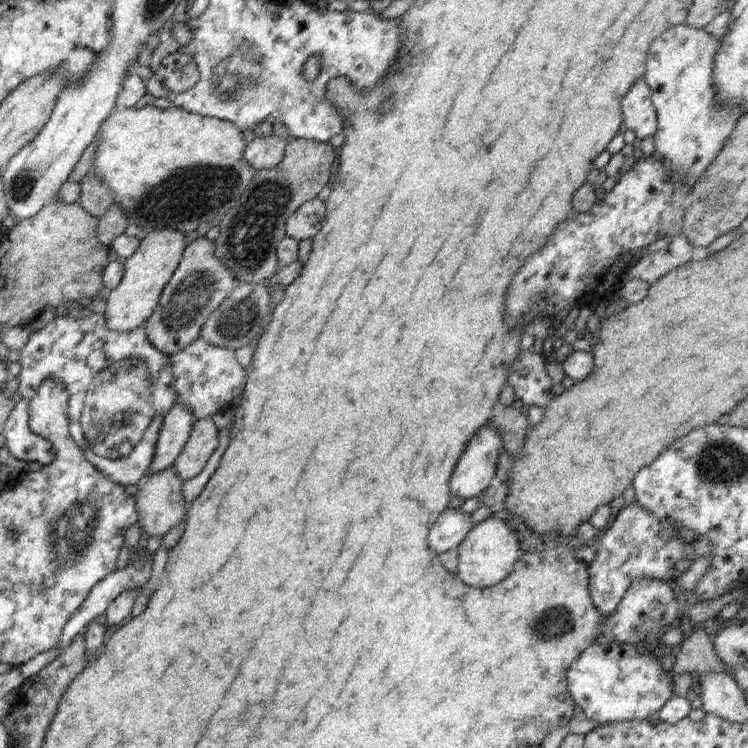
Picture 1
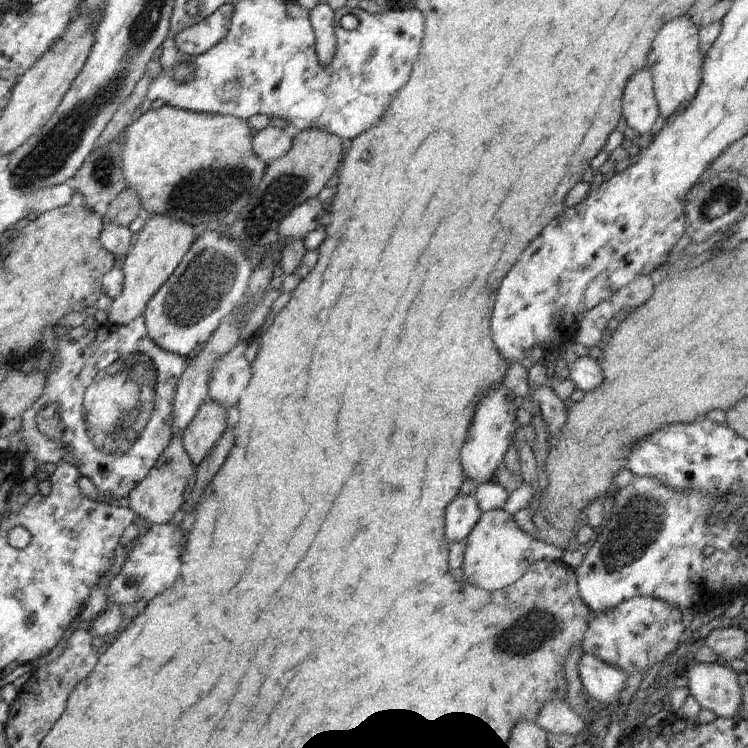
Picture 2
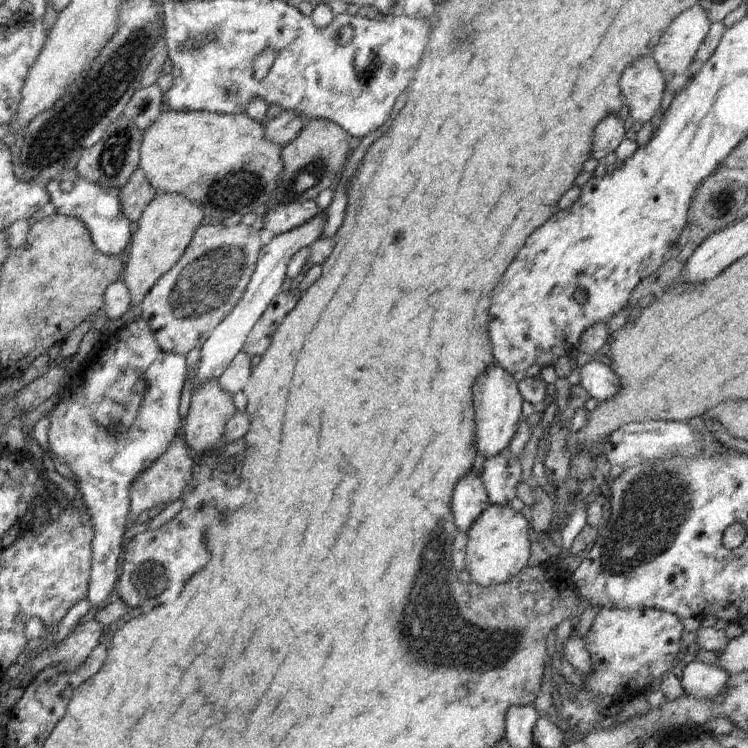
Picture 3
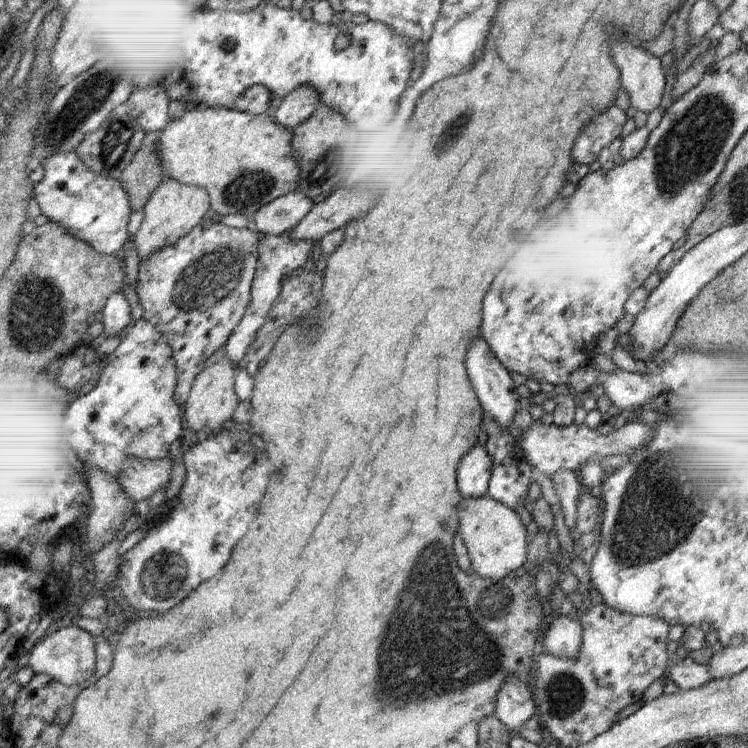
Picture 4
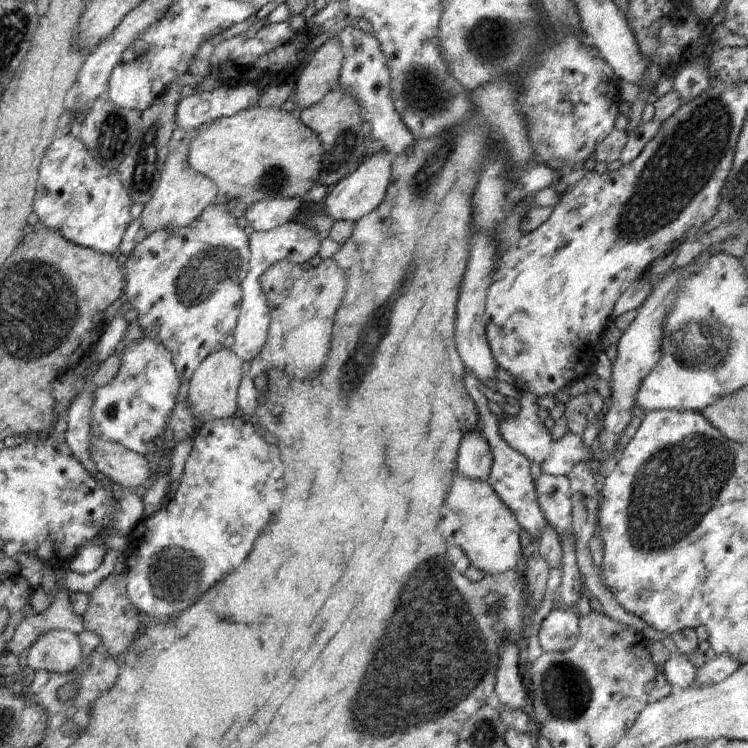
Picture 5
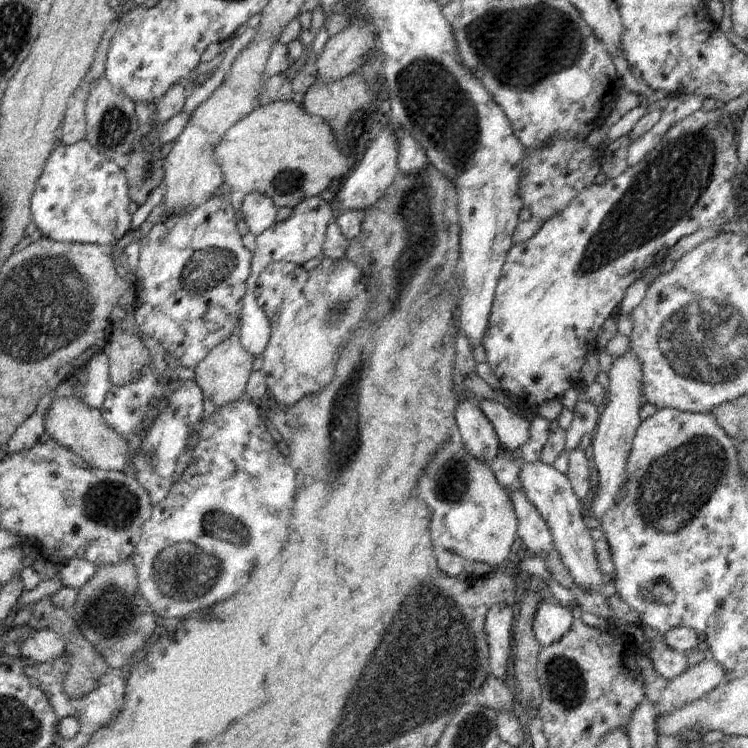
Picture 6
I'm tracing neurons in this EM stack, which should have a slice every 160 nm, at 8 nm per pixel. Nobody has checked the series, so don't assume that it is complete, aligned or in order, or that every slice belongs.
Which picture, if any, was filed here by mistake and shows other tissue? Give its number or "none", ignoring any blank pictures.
none

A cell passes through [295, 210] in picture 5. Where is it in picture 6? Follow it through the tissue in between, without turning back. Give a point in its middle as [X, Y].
[259, 212]

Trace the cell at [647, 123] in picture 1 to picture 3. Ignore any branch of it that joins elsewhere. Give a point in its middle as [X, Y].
[643, 86]

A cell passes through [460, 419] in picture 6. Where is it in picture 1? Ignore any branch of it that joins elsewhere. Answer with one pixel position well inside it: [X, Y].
[450, 530]

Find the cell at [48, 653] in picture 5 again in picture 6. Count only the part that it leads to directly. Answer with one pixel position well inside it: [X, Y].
[41, 646]

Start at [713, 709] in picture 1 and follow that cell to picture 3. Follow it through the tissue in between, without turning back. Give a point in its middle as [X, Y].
[699, 680]

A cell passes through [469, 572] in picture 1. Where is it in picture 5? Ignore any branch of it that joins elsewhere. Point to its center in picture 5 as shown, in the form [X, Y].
[473, 518]

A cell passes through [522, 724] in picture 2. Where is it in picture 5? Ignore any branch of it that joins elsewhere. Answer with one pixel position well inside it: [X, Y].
[509, 691]

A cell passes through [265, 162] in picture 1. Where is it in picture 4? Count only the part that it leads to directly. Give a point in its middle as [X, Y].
[301, 104]

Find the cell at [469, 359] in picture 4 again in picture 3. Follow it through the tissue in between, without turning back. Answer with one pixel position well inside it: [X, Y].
[499, 406]

